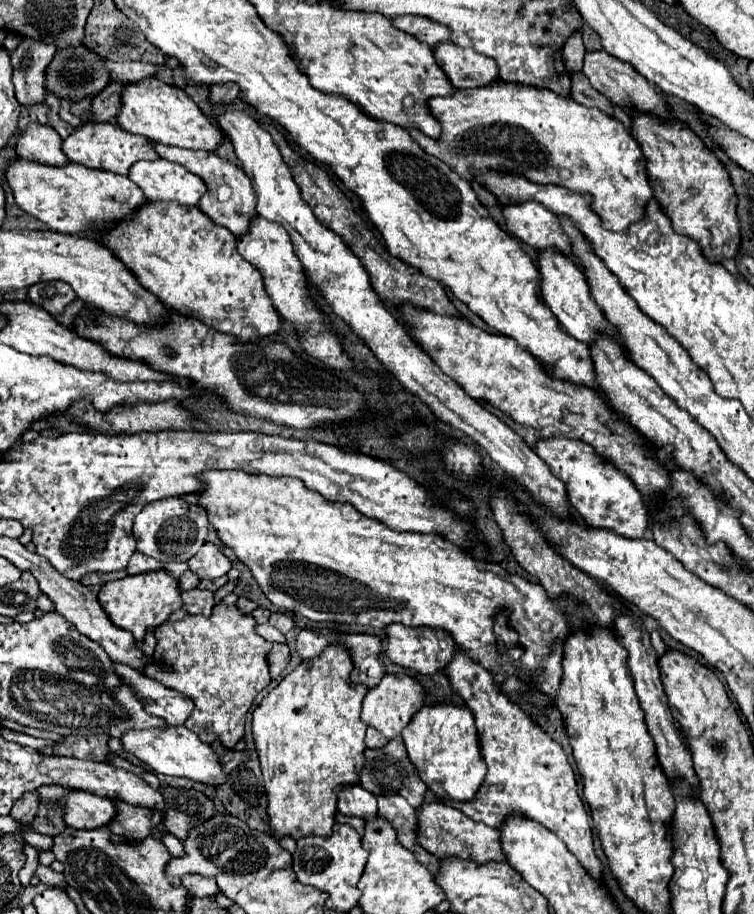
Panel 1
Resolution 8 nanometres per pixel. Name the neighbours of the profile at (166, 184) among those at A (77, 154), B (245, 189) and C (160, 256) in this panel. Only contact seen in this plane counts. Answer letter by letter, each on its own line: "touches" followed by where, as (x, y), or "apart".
A: touches (141, 160)
B: touches (191, 173)
C: touches (174, 202)

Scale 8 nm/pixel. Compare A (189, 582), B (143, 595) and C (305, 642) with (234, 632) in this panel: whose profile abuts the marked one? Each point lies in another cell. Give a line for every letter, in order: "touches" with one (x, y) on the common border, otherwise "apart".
A: apart
B: touches (161, 624)
C: apart

